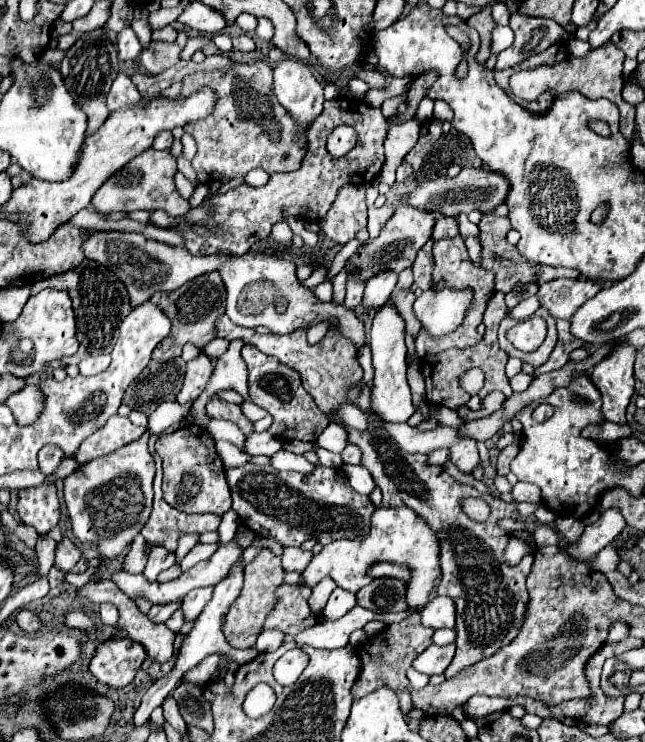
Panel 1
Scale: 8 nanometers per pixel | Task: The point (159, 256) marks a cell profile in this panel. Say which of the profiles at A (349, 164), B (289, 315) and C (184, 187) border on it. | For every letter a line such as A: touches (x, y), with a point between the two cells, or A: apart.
A: touches (207, 254)
B: touches (222, 261)
C: apart

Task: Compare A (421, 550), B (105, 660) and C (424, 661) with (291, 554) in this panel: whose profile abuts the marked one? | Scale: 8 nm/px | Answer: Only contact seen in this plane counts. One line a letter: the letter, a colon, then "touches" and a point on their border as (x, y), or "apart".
A: touches (307, 565)
B: apart
C: apart

